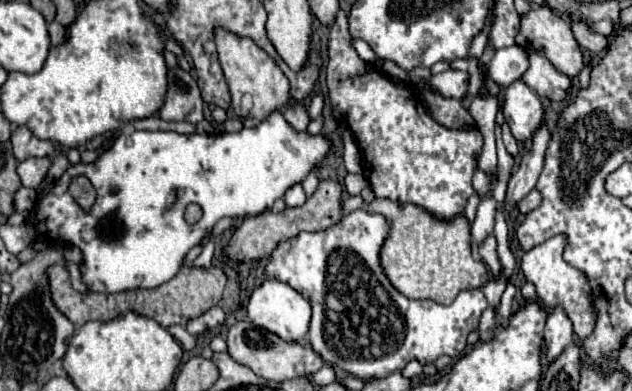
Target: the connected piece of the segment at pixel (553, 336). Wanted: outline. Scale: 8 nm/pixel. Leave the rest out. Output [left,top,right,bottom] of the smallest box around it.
[544,306,574,360]

